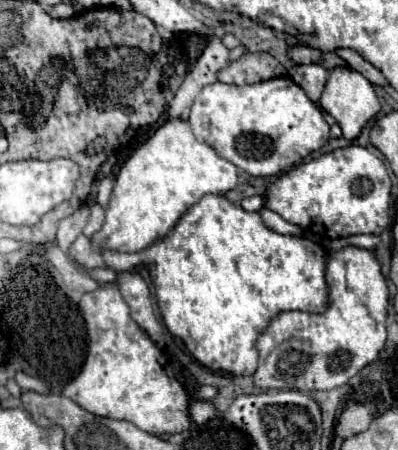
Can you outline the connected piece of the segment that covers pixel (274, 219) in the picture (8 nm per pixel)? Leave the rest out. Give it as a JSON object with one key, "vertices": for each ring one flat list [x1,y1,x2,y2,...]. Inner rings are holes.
{"vertices":[[262,209,260,215,262,215,264,223,266,223,272,231,276,231,276,233,282,233,282,235,302,235,302,233,304,233,302,227,284,221,278,213,274,213,274,211,270,211,270,209]]}

